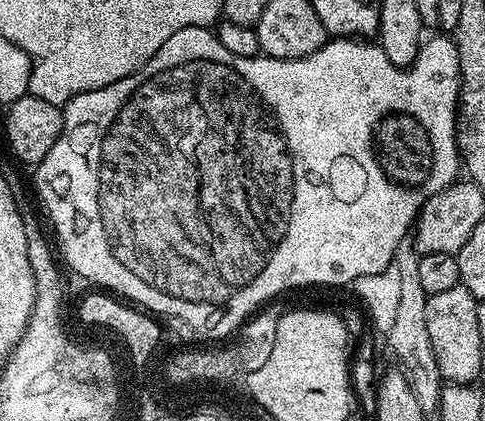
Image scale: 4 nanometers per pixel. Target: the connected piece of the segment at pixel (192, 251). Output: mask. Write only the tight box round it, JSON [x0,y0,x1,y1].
[35,28,461,337]

